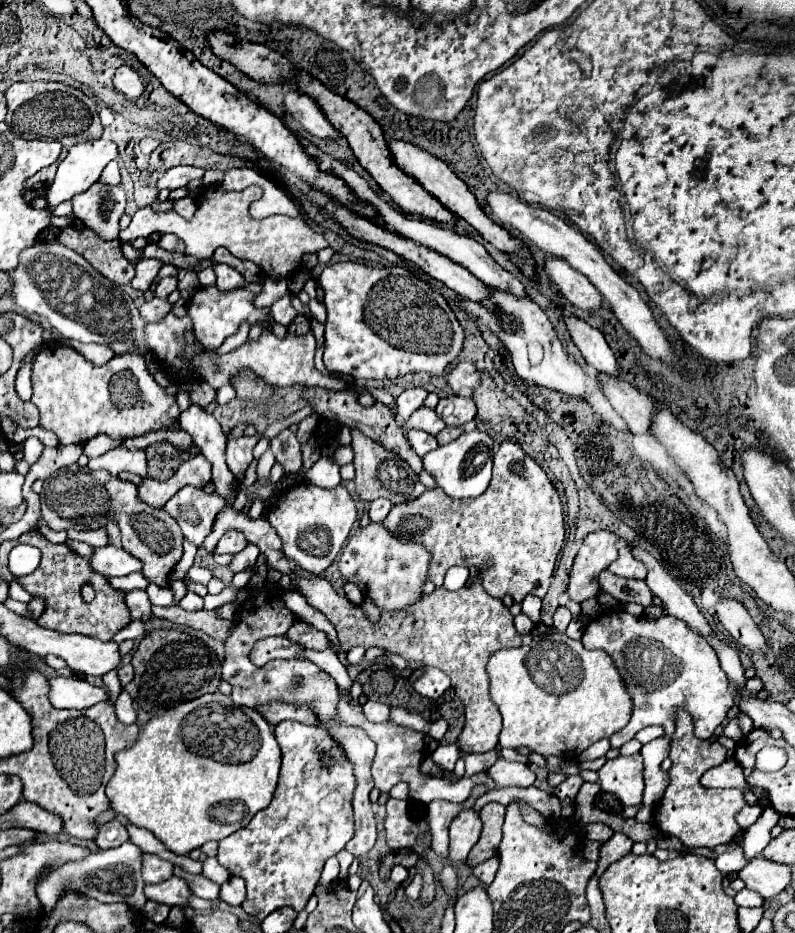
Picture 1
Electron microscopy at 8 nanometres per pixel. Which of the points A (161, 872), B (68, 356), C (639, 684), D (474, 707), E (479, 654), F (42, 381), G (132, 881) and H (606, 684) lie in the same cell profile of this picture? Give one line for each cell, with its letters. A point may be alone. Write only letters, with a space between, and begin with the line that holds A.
A
B F
C
D E
G
H

